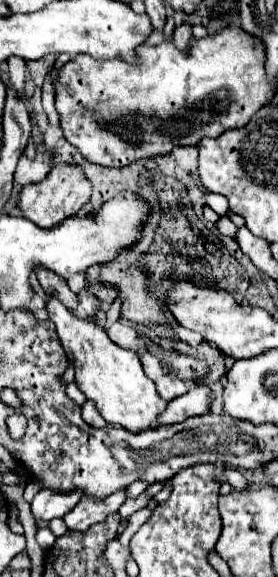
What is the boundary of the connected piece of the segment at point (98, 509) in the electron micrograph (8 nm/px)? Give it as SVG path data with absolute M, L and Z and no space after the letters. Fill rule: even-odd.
M125 490L113 492L107 498L83 496L83 500L67 516L63 516L63 520L65 520L69 530L85 532L89 526L93 526L97 522L103 522L109 514L117 512L121 508L121 504L125 502L125 498L127 498Z

